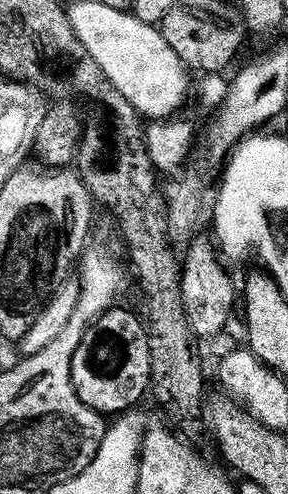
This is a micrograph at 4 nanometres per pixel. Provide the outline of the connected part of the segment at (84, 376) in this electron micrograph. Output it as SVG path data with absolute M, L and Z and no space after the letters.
M122 305L109 308L106 313L100 315L94 323L88 326L87 332L81 337L71 358L71 384L77 397L81 397L81 401L85 401L85 405L89 405L104 417L115 417L127 408L134 408L137 404L135 402L146 391L148 394L151 387L151 362L149 361L149 341L147 340L149 331L144 320L140 316L139 319L133 312L126 311Z

